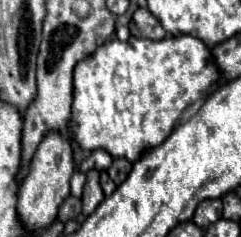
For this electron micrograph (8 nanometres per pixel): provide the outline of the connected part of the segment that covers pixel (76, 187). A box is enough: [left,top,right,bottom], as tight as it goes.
[70,169,86,197]

